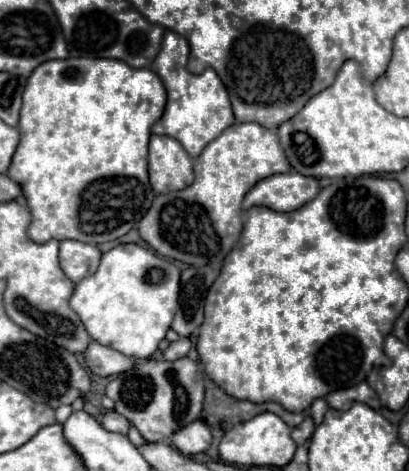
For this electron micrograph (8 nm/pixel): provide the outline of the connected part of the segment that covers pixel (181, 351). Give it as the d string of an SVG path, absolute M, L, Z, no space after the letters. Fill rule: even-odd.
M179 339L179 341L175 341L175 343L169 343L169 347L165 349L163 357L165 357L167 361L175 361L177 357L185 357L189 349L191 349L191 341L189 341L189 339Z

